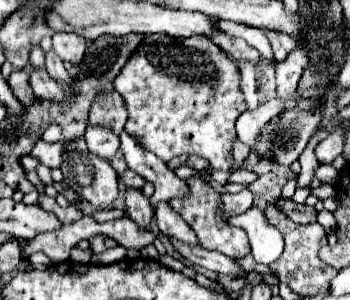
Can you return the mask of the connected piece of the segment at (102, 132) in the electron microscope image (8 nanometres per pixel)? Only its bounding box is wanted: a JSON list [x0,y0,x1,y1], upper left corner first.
[84,125,120,159]

